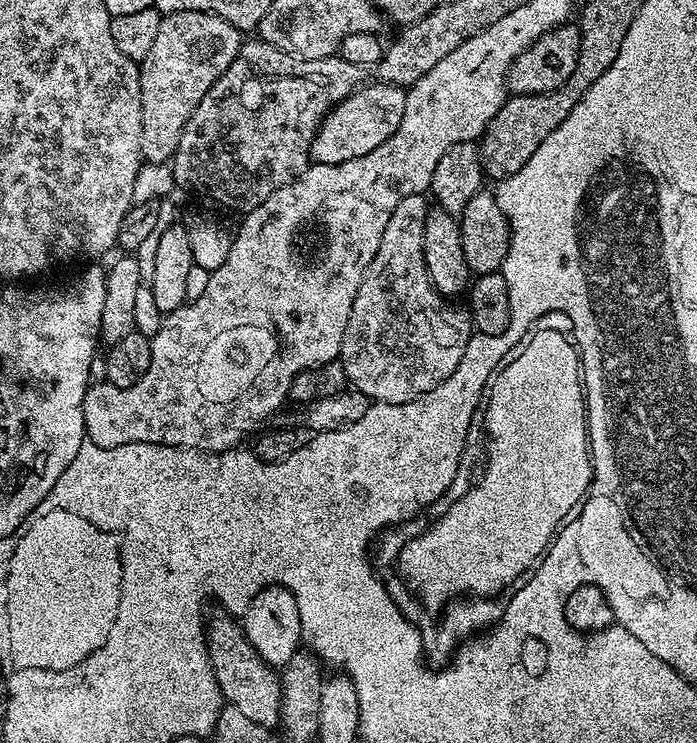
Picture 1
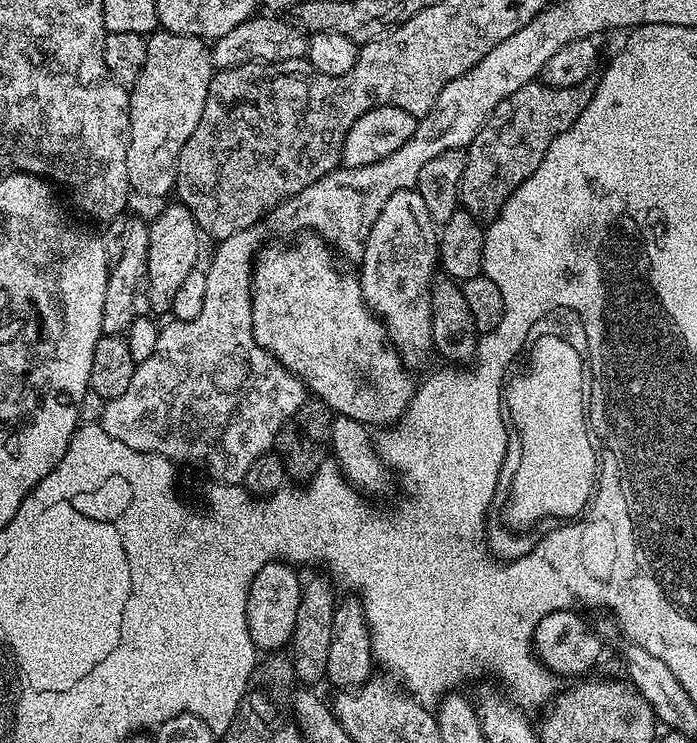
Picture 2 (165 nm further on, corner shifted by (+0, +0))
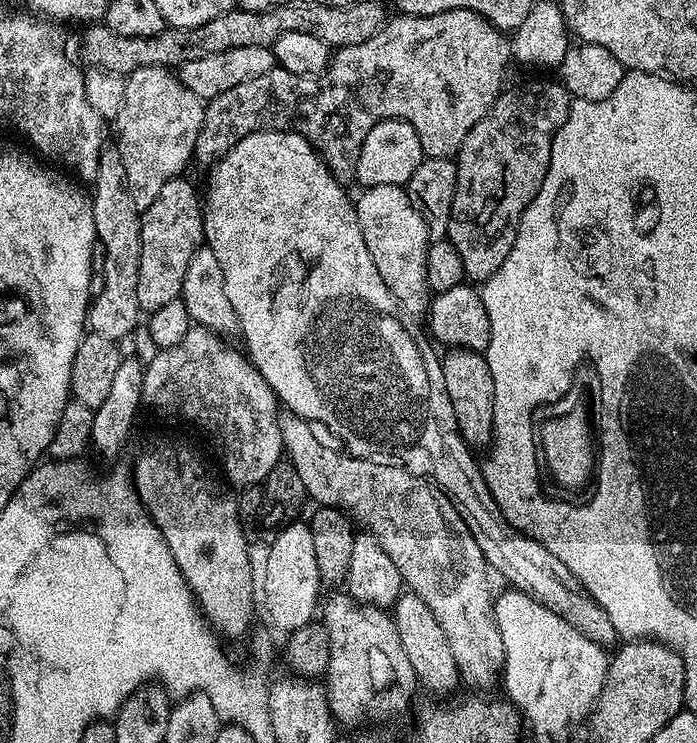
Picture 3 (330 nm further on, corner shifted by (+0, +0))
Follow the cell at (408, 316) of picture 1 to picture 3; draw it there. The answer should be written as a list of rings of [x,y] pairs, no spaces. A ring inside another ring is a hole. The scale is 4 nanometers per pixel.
[[[374,186],[364,188],[361,193],[360,197],[355,197],[354,203],[362,238],[366,238],[366,250],[370,250],[370,258],[374,258],[378,274],[382,274],[382,282],[386,282],[390,294],[394,294],[401,308],[413,318],[423,317],[430,303],[430,289],[426,282],[426,254],[430,241],[426,222],[422,222],[422,214],[414,210],[407,191],[401,186]]]

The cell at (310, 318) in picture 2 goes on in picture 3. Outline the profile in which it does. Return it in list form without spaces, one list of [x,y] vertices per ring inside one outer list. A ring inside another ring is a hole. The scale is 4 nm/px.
[[[252,132],[211,165],[209,172],[208,189],[202,192],[204,244],[214,250],[222,265],[226,298],[230,298],[240,323],[239,335],[248,347],[246,356],[271,386],[277,401],[283,407],[285,404],[291,415],[329,428],[351,455],[391,458],[416,476],[432,481],[450,498],[474,534],[489,569],[508,583],[505,585],[525,592],[546,610],[554,610],[558,618],[566,618],[590,642],[615,645],[618,637],[606,610],[570,574],[570,566],[533,536],[513,528],[494,502],[481,461],[472,457],[473,449],[460,437],[433,341],[382,282],[382,274],[366,250],[355,203],[350,196],[348,200],[345,185],[332,177],[311,142],[297,132]]]

